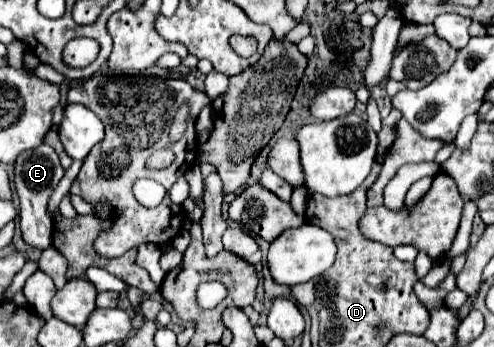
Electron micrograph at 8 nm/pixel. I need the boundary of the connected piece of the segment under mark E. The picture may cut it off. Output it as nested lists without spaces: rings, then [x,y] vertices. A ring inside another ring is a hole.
[[[40,145],[38,149],[26,151],[18,157],[16,165],[16,193],[20,197],[20,229],[22,229],[22,239],[28,247],[32,249],[48,249],[52,247],[52,219],[46,215],[46,203],[58,185],[58,181],[64,175],[64,169],[60,165],[60,159],[56,151],[50,145]]]

